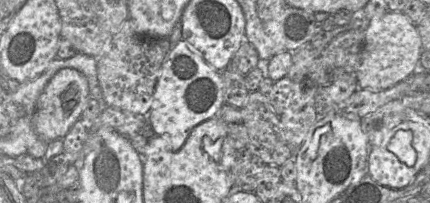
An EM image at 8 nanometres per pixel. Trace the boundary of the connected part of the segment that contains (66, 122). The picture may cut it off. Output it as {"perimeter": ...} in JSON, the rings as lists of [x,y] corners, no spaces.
{"perimeter":[[[62,68],[47,83],[40,94],[33,116],[35,132],[46,142],[63,139],[78,121],[90,98],[88,81],[73,68]]]}

